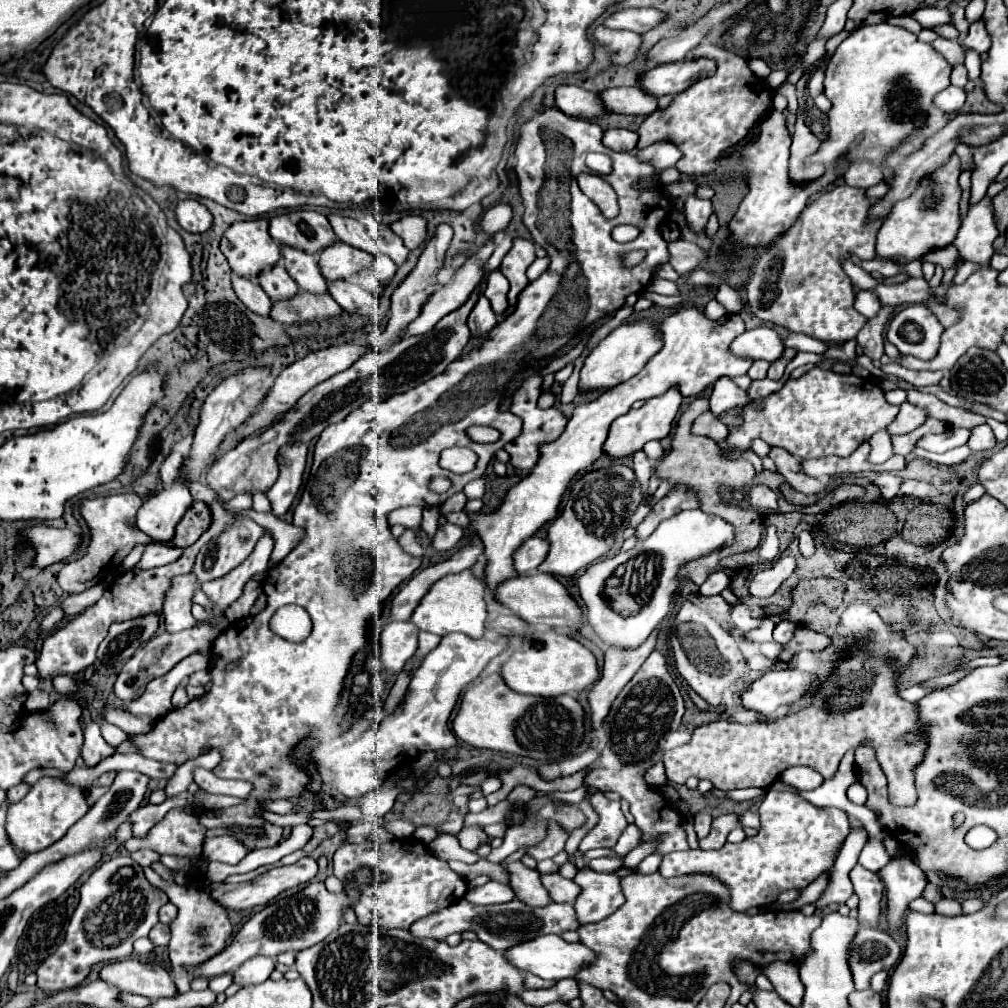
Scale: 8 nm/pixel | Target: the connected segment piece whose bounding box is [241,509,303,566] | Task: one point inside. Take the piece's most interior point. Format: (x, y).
(286, 535)

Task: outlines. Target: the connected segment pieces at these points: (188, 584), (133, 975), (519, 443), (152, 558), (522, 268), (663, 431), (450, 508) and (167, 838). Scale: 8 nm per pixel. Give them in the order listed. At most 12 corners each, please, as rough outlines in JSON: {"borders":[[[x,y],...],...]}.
{"borders":[[[193,574],[173,582],[161,612],[167,632],[193,626]],[[137,958],[103,966],[99,978],[151,1000],[179,994],[167,970]],[[531,374],[515,388],[509,410],[523,430],[505,446],[511,466],[531,470],[537,446],[561,436],[567,416],[541,410],[543,378]],[[151,542],[135,566],[155,568],[183,554],[183,548]],[[513,240],[501,272],[511,284],[507,294],[515,306],[529,284],[525,272],[533,264],[535,244]],[[677,388],[611,424],[603,452],[625,458],[671,432]],[[463,492],[455,494],[439,508],[439,514],[459,512],[465,508]],[[173,808],[145,838],[123,842],[127,852],[201,856],[205,828]]]}

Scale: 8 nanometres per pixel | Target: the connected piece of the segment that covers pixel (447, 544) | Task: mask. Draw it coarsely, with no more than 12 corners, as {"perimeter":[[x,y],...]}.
{"perimeter":[[445,522],[433,538],[433,550],[449,552],[463,528]]}

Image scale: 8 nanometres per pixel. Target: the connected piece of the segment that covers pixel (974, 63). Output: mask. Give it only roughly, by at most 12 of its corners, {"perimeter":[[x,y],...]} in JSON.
{"perimeter":[[971,48],[965,50],[965,68],[969,80],[979,84],[981,58]]}

